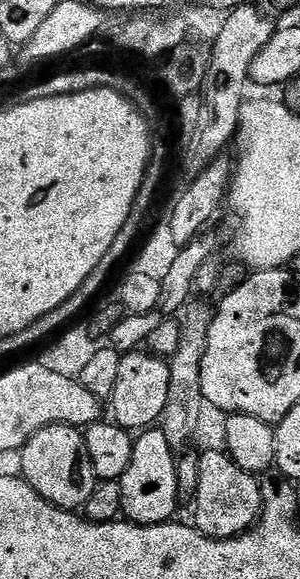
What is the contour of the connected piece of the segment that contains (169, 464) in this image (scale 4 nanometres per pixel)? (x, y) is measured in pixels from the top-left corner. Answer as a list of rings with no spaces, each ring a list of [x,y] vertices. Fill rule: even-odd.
[[[161,428],[143,430],[134,438],[132,460],[128,472],[120,480],[122,514],[127,522],[138,522],[141,526],[151,526],[171,521],[180,509],[178,500],[178,458],[175,450],[168,444]]]

